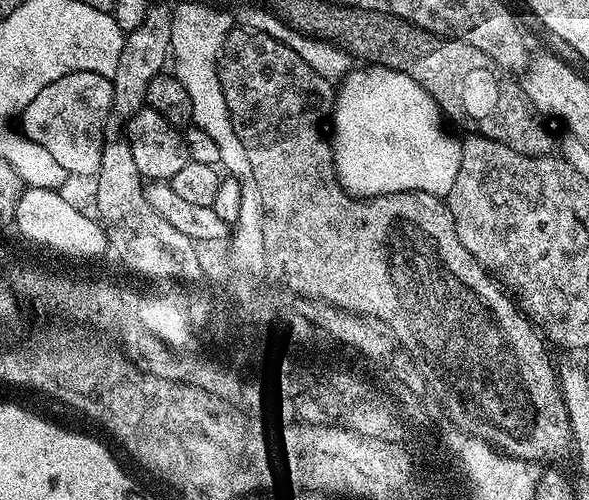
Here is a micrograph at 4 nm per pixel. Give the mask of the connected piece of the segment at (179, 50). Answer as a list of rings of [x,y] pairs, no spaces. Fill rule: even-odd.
[[[179,34],[170,42],[172,56],[172,73],[184,85],[188,97],[192,101],[193,126],[204,129],[208,137],[220,149],[222,158],[221,166],[227,167],[235,180],[246,181],[250,179],[252,165],[248,165],[248,153],[236,137],[236,129],[232,125],[232,117],[228,113],[228,101],[224,101],[224,89],[220,89],[220,77],[218,76],[218,52],[219,40],[209,39],[206,35],[182,35]],[[174,63],[174,67],[173,67]]]

